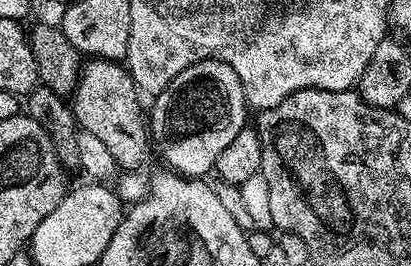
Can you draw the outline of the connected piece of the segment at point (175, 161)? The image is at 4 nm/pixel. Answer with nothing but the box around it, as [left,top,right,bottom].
[147,58,247,180]

